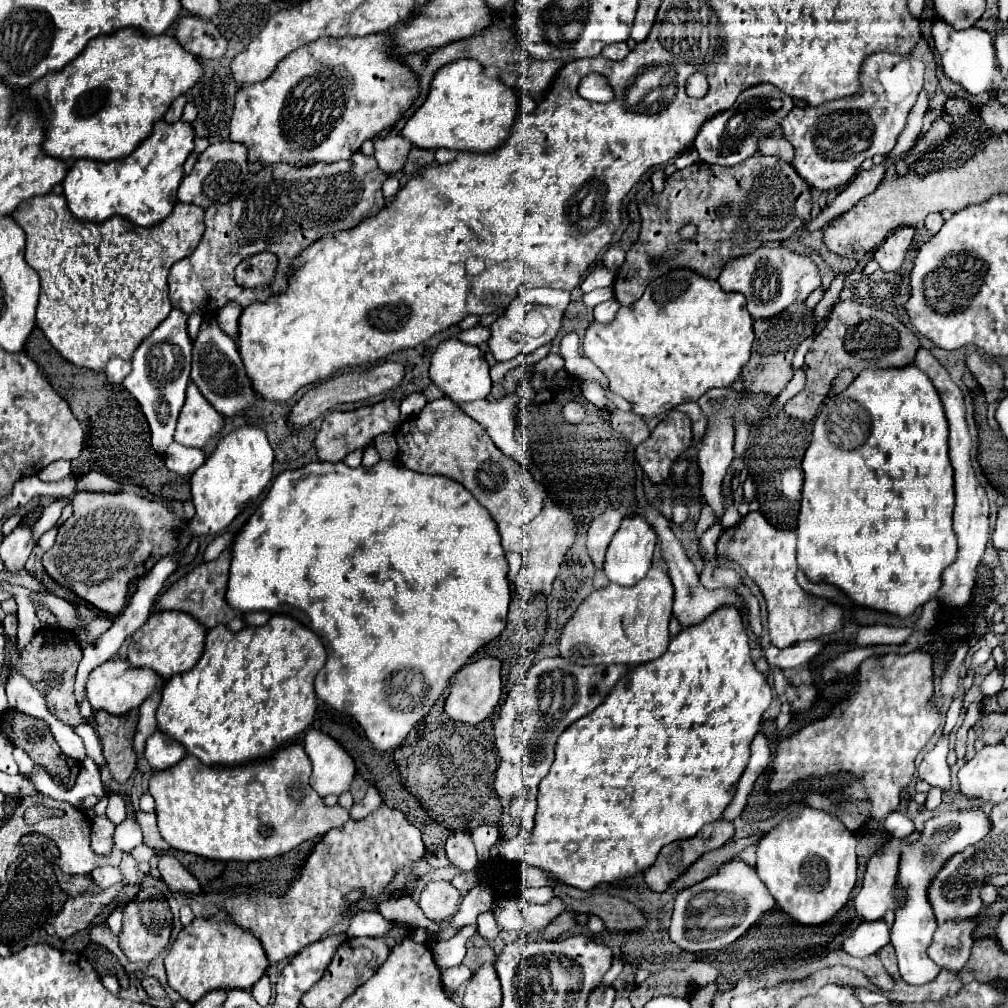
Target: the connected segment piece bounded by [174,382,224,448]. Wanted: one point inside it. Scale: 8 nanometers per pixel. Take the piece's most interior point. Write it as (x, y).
(198, 421)

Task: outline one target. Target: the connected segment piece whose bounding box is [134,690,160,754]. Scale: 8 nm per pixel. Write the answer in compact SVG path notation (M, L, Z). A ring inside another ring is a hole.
M160 690L152 692L142 702L142 706L138 708L140 710L140 722L138 722L138 730L134 736L134 748L138 754L142 754L148 736L156 730L156 708L158 708L158 704L160 704Z

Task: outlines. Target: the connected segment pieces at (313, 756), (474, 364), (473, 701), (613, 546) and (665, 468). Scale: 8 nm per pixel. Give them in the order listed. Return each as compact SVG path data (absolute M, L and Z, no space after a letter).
M308 730L304 736L304 748L312 762L310 786L318 796L340 796L350 788L356 772L354 760L334 738L320 730Z
M458 338L444 340L432 354L432 362L430 362L432 382L440 390L444 390L446 396L452 398L454 402L474 402L474 400L486 398L492 390L492 380L490 380L488 370L490 370L490 366L488 366L482 350L478 346L460 342Z
M482 658L472 664L462 666L452 680L450 694L446 698L446 714L452 720L468 722L468 724L478 724L478 722L484 722L486 718L490 718L498 710L500 698L502 698L500 666L502 664L496 658Z
M640 514L638 516L626 516L618 528L618 532L614 534L610 546L608 546L608 552L606 552L606 562L604 562L604 572L608 576L610 582L616 582L616 584L622 584L622 586L632 586L636 584L638 580L642 580L652 564L652 552L654 552L654 546L656 546L656 530L654 526L642 518Z
M672 410L650 434L644 444L638 446L638 464L644 468L644 472L650 476L652 482L664 482L670 476L670 468L676 462L678 456L682 456L692 442L692 422L688 414L680 410Z

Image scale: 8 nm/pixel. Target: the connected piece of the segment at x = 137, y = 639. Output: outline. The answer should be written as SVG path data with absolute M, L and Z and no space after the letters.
M162 610L150 614L146 624L142 624L132 634L128 646L128 662L132 666L150 668L158 672L164 680L168 680L174 674L190 670L200 660L204 652L204 640L206 640L206 628L194 616L188 616L184 612L174 612L174 610Z

